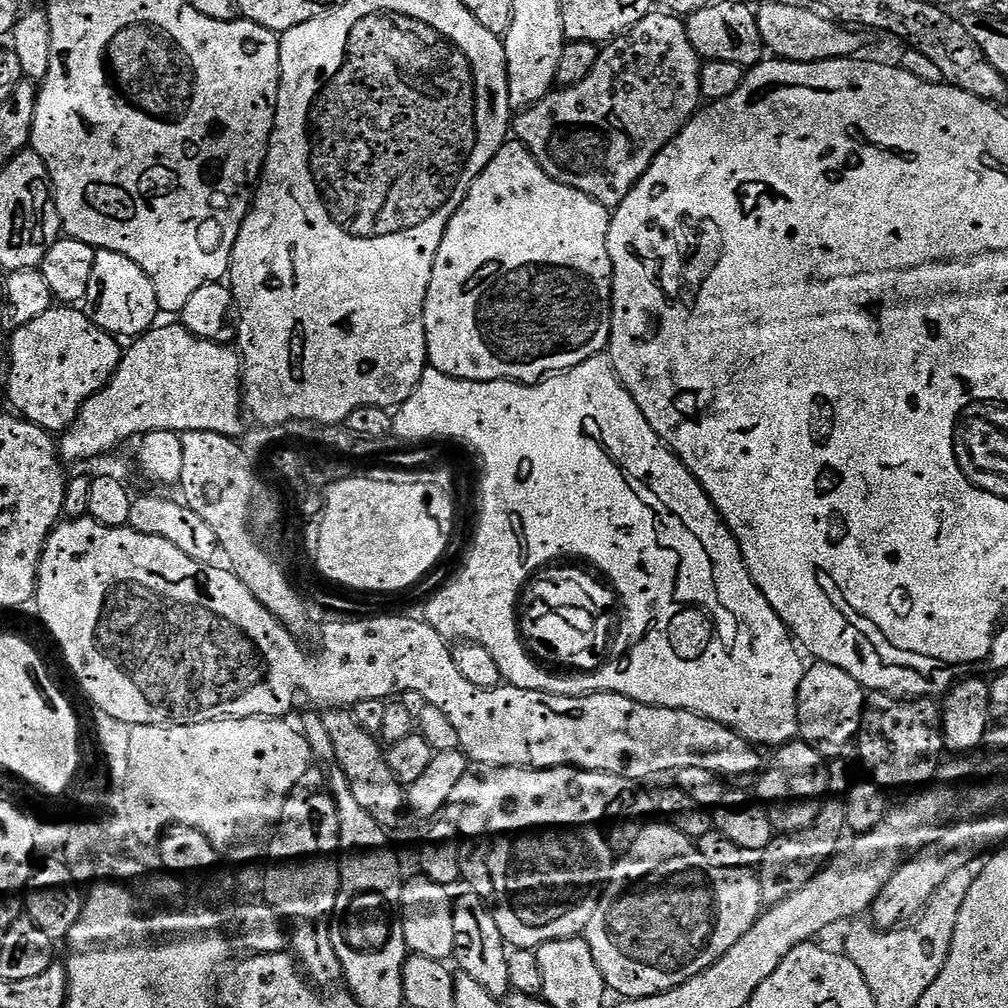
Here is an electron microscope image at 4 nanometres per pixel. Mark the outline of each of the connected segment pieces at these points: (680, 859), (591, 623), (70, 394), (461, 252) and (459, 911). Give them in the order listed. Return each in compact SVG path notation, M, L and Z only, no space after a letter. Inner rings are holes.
M667 822L659 823L646 825L633 838L628 853L625 856L621 855L612 865L604 895L601 896L598 906L594 910L594 918L590 918L587 928L582 933L583 939L587 940L590 950L594 954L594 962L598 962L598 970L602 970L605 985L611 991L613 988L618 994L617 997L620 998L637 1000L643 996L657 996L659 992L665 992L694 978L702 970L706 970L714 962L718 962L718 958L722 958L722 954L726 954L726 950L730 950L730 946L734 946L734 942L738 942L738 938L742 938L742 934L746 934L746 930L750 930L750 926L754 926L754 922L759 918L766 904L760 889L759 875L753 869L751 872L751 867L722 870L718 866L710 866L710 862L706 862L706 858L702 858L702 854L696 848L696 840L693 837L682 834Z
M560 566L549 567L528 581L518 605L520 631L541 661L553 660L556 664L595 671L609 655L612 623L618 620L618 597L607 583L599 584L595 575L587 576L580 568L556 567ZM568 588L584 592L584 612L568 612Z
M53 306L49 312L42 314L42 318L34 318L34 322L26 322L25 324L19 325L19 327L15 329L16 333L12 336L12 357L8 360L9 402L7 401L7 403L11 405L19 415L23 416L25 420L34 422L38 427L45 428L47 432L53 434L63 433L65 430L72 427L83 404L85 404L95 392L101 392L101 390L108 385L108 381L112 378L112 373L116 371L116 367L120 364L120 357L122 355L122 348L116 345L119 344L117 337L110 335L106 330L102 330L92 321L91 315L85 314L83 311L80 313L80 310L81 309L76 306Z
M519 142L501 143L499 150L494 154L494 158L486 166L486 170L482 170L482 174L472 184L472 188L468 192L468 197L462 202L462 206L458 206L458 210L454 214L454 218L450 218L450 222L444 231L442 242L438 246L438 254L434 258L434 270L430 278L430 286L426 294L426 302L424 303L424 325L426 326L426 346L428 347L429 365L438 370L442 370L442 374L446 374L450 378L458 378L459 380L473 380L474 382L490 382L491 380L514 380L517 382L539 382L553 374L569 372L574 366L578 366L582 362L586 362L591 356L599 356L607 349L608 339L610 338L610 330L612 329L612 263L610 262L610 250L608 249L608 221L610 219L609 209L603 208L597 200L590 198L586 194L582 194L582 190L574 190L568 184L563 184L560 180L550 178L546 174L546 170L542 170L542 166L538 166L538 162L528 152L528 147Z
M468 890L465 893L465 896L457 895L452 905L454 914L452 956L454 961L456 960L455 967L457 969L460 967L459 971L463 975L474 978L474 982L478 982L478 986L482 986L482 990L486 990L486 994L490 994L498 1001L507 1001L512 992L510 966L508 965L509 949L498 930L498 922L494 922L492 909L475 892Z

